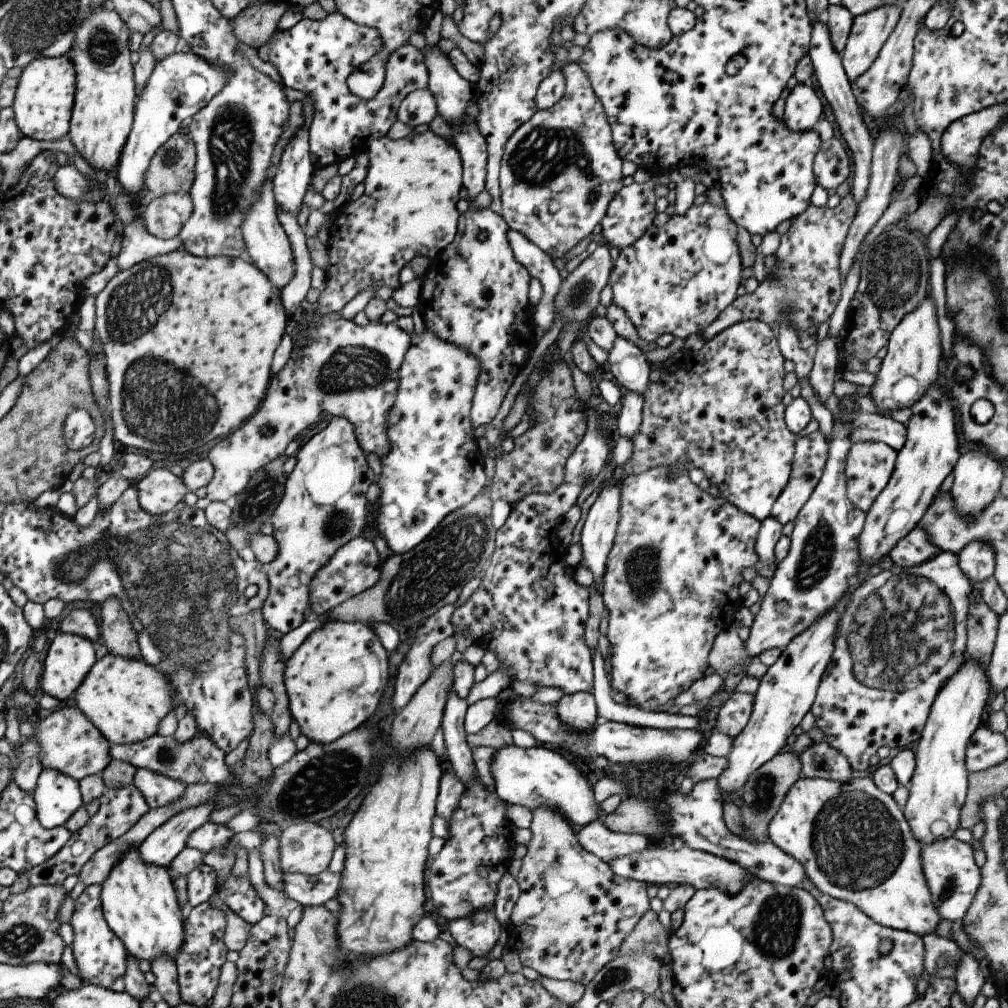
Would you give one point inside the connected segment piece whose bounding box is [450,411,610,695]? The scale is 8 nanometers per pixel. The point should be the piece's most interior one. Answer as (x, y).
(528, 610)

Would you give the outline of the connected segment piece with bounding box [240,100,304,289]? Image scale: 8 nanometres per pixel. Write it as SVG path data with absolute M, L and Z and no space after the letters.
M295 101L290 105L290 116L288 117L288 126L280 136L274 154L272 154L272 166L266 172L266 182L258 192L258 200L252 200L252 208L244 214L244 222L240 226L242 230L242 238L246 243L248 259L251 260L268 278L274 286L283 289L295 274L296 265L294 260L294 252L290 248L290 240L282 228L282 224L278 222L278 213L275 205L275 196L272 188L274 188L273 180L278 172L280 166L280 158L284 152L286 145L290 138L297 132L297 130L304 124L303 106L301 101Z

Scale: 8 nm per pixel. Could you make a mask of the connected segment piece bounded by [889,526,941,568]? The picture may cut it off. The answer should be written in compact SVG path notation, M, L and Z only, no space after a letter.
M916 526L908 536L904 536L892 548L889 556L894 565L899 568L915 567L934 558L940 551L940 548L936 544L932 544L932 540L928 538L928 532L924 532L924 528Z

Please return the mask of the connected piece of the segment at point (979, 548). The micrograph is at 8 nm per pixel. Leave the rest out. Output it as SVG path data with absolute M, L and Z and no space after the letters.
M982 540L969 542L957 555L960 570L964 572L964 576L968 576L972 584L993 576L996 554L986 542Z

